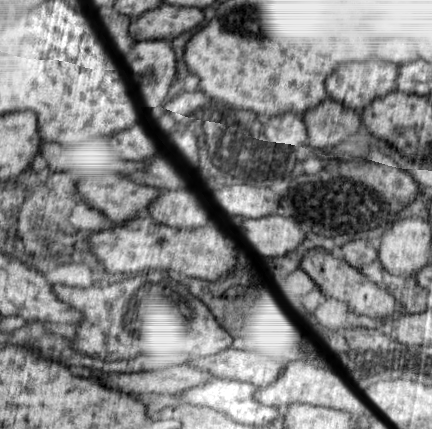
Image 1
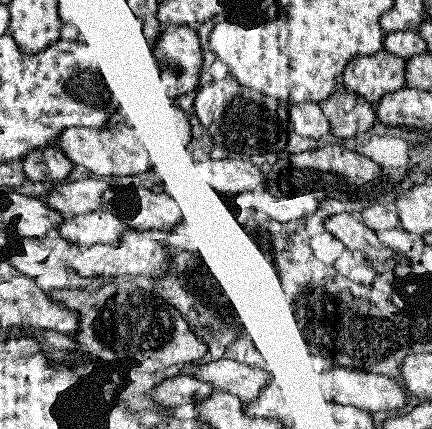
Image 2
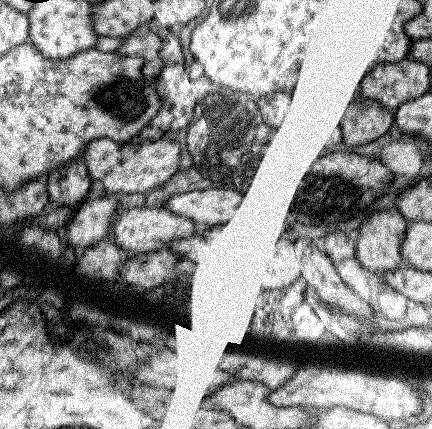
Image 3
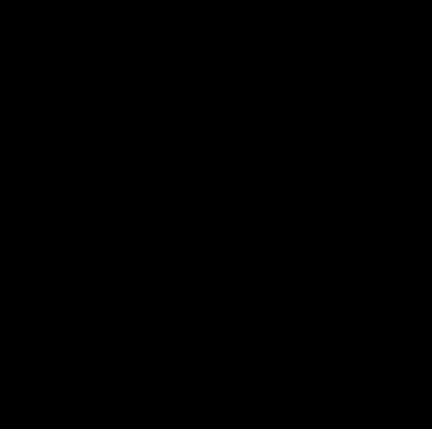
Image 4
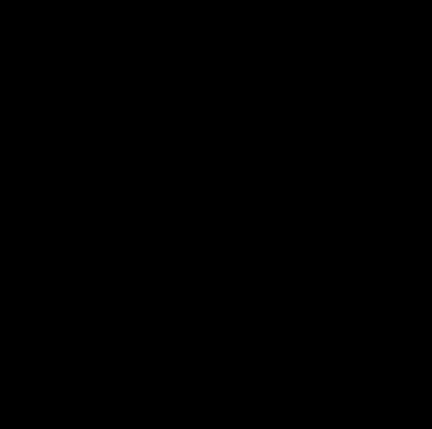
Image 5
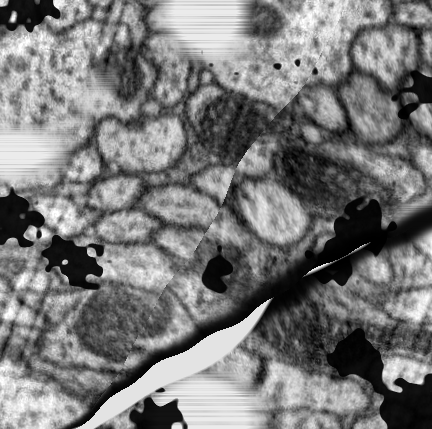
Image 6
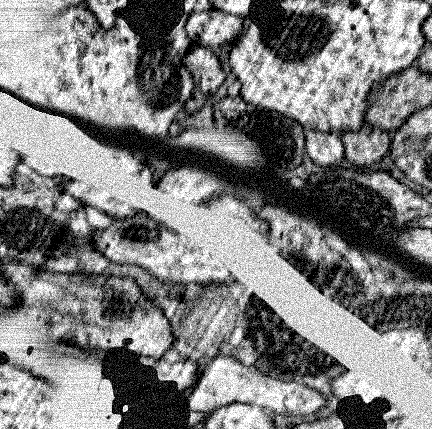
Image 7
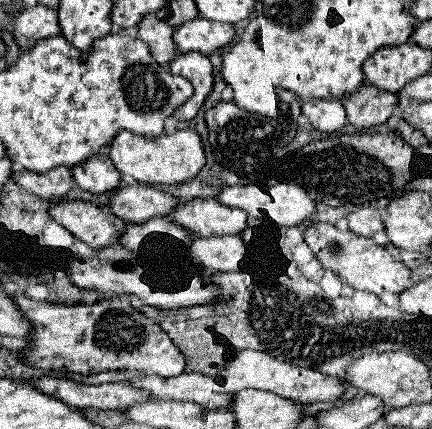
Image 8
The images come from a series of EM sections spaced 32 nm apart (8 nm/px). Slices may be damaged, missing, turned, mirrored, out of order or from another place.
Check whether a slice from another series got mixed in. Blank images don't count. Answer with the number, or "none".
none

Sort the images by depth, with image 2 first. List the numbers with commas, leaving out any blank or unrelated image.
2, 3, 6, 1, 8, 7

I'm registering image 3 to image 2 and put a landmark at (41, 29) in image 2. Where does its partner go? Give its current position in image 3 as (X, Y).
(64, 37)

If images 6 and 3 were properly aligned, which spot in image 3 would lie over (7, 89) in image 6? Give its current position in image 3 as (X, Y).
(0, 110)

